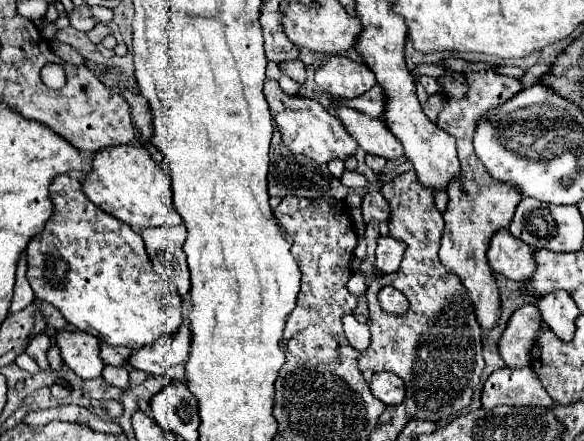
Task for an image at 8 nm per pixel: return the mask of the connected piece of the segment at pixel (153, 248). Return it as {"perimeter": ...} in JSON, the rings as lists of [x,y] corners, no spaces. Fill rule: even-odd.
{"perimeter":[[[185,225],[149,227],[141,231],[141,237],[145,241],[145,249],[155,271],[163,279],[173,281],[179,293],[187,297],[191,289],[191,281],[189,281],[189,269],[183,253],[183,243],[187,237]]]}

